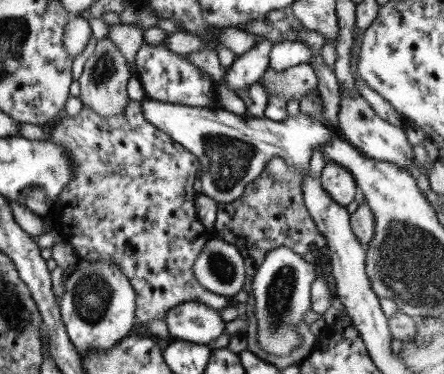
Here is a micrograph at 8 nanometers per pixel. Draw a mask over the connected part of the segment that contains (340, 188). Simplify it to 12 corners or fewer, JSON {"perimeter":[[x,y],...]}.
{"perimeter":[[334,162],[324,165],[320,187],[346,207],[357,193],[354,177]]}

